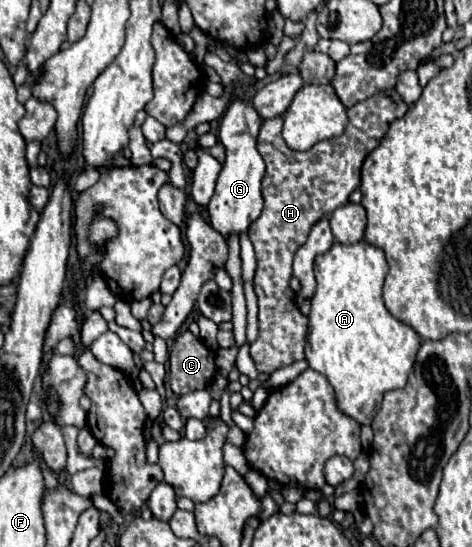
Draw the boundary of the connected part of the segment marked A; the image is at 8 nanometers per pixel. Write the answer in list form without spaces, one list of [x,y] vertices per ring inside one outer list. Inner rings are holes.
[[[359,240],[355,244],[335,242],[327,252],[315,258],[317,288],[311,298],[311,314],[309,314],[311,330],[307,334],[305,358],[309,368],[327,376],[327,380],[335,388],[339,408],[347,416],[355,418],[359,424],[371,424],[385,392],[405,388],[407,376],[415,362],[415,354],[421,346],[419,334],[409,324],[391,316],[391,312],[383,304],[381,294],[387,270],[389,268],[383,250],[371,246],[367,240]]]

